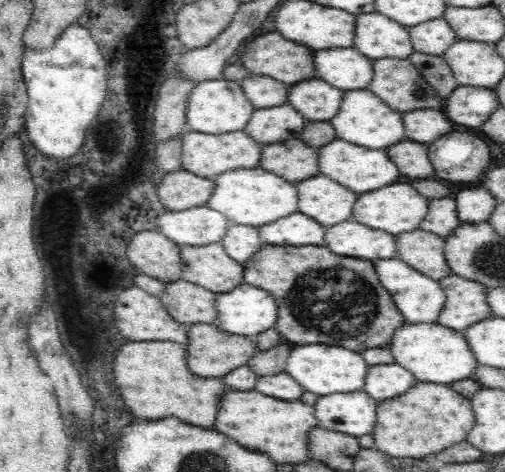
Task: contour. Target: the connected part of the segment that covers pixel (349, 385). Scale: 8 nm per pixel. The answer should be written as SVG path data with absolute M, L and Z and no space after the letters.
M320 344L296 347L290 355L285 371L301 385L305 391L327 396L333 393L352 393L362 391L365 384L365 375L370 365L362 358L360 353L339 346Z

